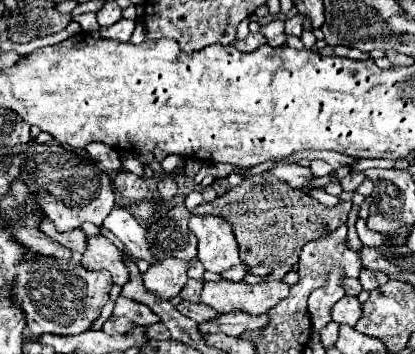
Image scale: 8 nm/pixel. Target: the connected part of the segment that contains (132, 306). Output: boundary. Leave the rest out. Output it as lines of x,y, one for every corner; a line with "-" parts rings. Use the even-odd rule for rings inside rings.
119,296
115,302
113,314
103,324
103,332
105,334
125,334
125,332
131,332
133,328
149,326
155,322
159,322
159,316
151,312
145,304

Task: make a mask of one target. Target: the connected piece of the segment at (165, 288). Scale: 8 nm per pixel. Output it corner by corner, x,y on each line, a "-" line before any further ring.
179,258
159,260
143,274
147,290
151,290
167,300
177,296
179,290
189,280
189,276
187,276
189,264
191,264
191,260
179,260

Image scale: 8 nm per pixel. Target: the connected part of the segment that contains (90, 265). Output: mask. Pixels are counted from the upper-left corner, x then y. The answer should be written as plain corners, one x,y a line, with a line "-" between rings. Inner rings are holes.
87,236
87,250
81,256
81,266
87,270
107,270
113,282
123,286
129,280
129,270
125,268
119,248
111,244
105,236

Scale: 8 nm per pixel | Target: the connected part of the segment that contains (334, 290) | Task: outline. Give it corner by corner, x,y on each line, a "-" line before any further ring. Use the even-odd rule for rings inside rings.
341,268
333,270
325,286
317,288
309,296
309,315
313,332
320,332
321,328
325,328
331,322
331,306
345,296
341,288
341,276
343,276

